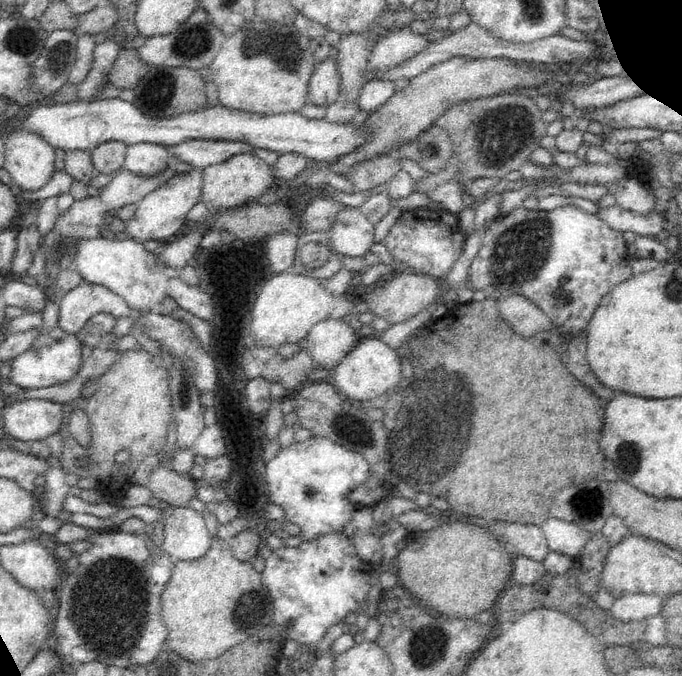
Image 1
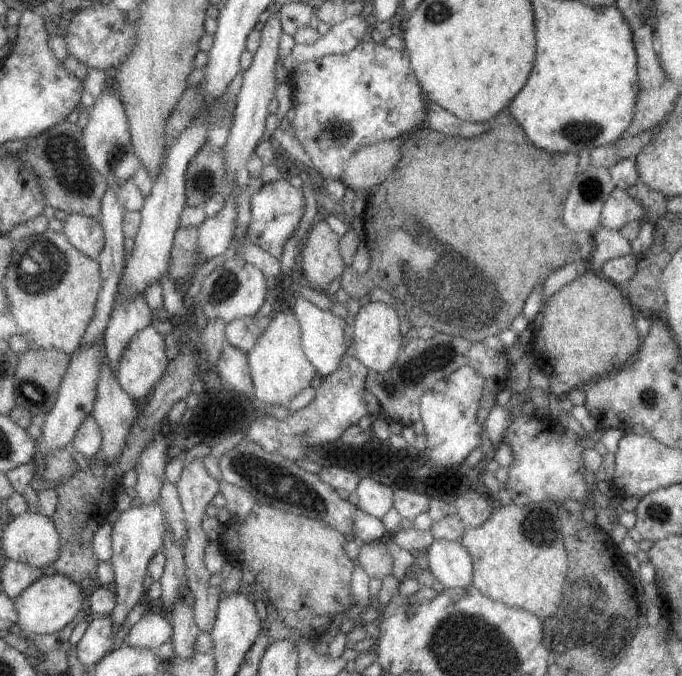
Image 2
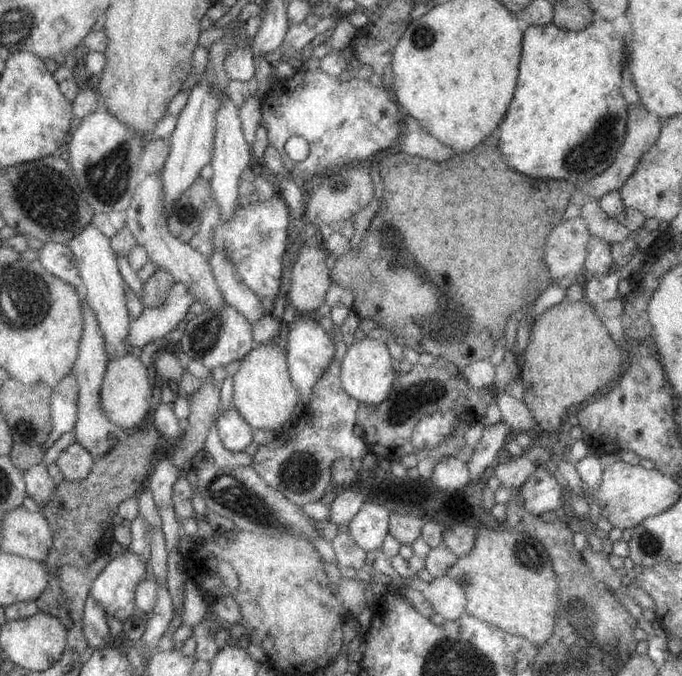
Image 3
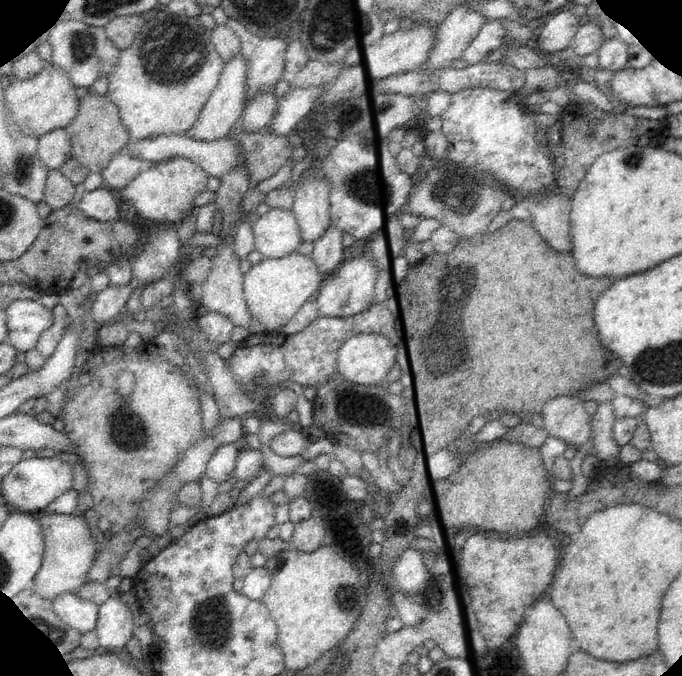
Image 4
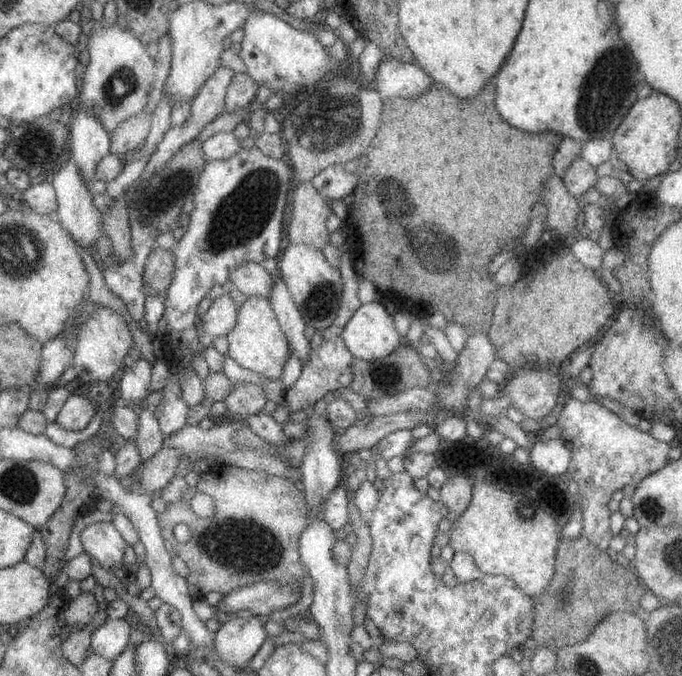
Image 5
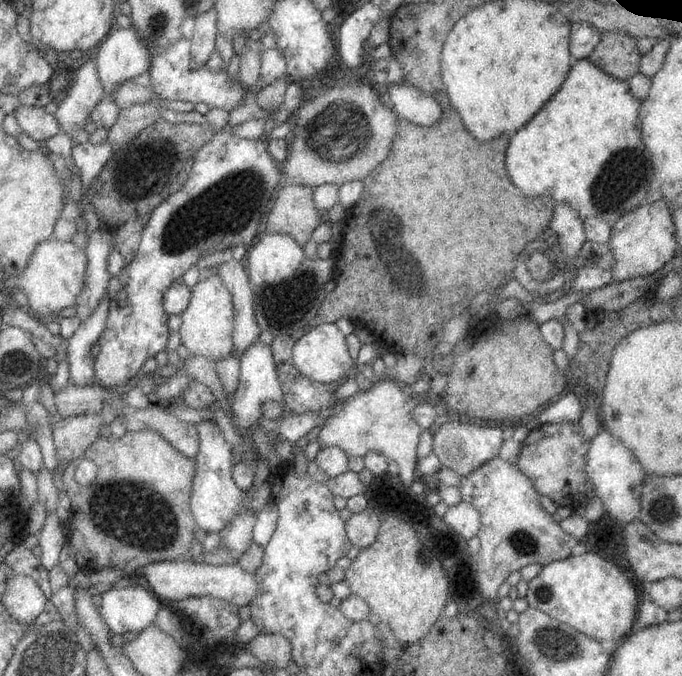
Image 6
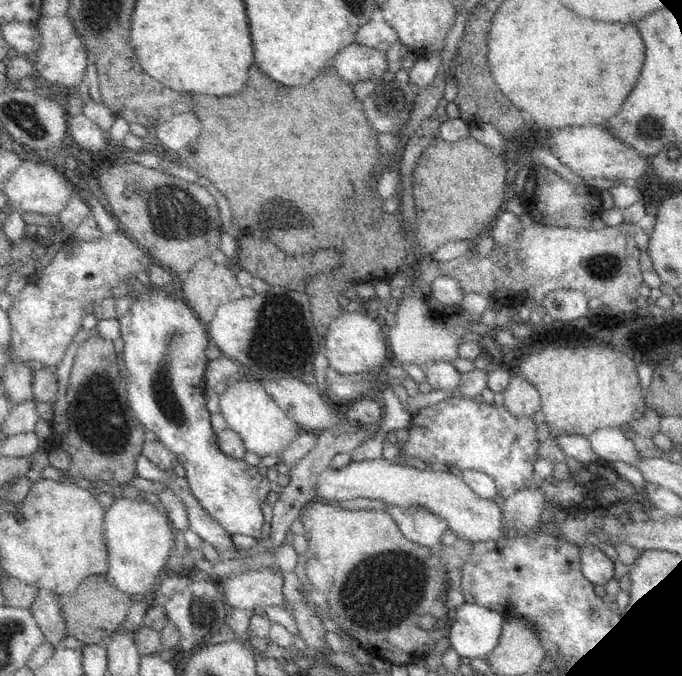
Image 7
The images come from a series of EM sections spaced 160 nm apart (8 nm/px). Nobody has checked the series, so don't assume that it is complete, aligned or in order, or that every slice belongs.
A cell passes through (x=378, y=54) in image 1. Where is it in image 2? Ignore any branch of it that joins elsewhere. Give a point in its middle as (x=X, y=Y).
(x=106, y=140)

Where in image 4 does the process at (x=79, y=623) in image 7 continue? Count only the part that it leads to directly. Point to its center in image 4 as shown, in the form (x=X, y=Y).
(x=97, y=135)

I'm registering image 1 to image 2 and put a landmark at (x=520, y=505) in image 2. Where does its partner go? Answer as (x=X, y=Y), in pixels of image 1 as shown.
(x=267, y=571)

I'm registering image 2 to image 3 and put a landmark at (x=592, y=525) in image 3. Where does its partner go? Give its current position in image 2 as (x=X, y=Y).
(x=596, y=496)

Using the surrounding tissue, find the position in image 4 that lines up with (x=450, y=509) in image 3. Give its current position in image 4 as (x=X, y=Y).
(x=329, y=515)

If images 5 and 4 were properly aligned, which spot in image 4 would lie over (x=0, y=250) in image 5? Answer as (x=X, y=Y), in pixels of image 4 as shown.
(x=154, y=33)

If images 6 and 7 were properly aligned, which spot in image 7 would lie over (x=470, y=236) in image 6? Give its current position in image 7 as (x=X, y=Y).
(x=330, y=148)

